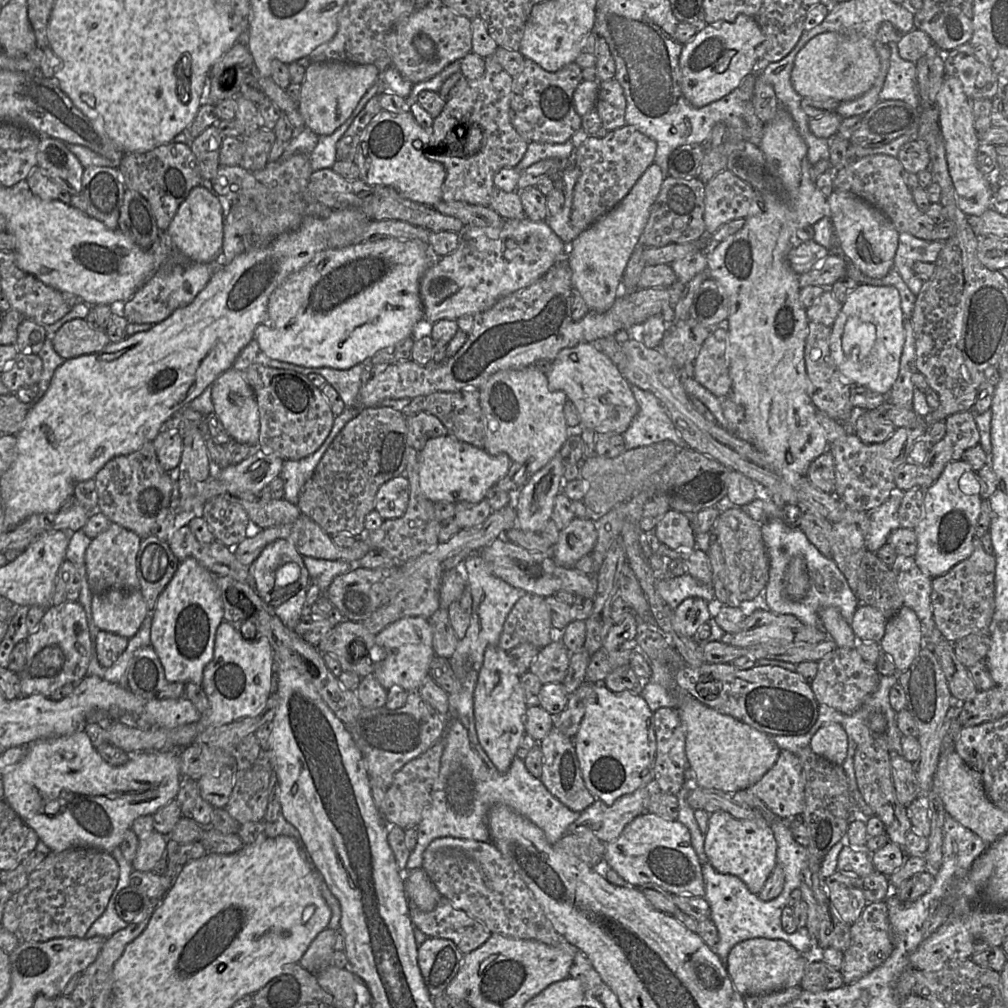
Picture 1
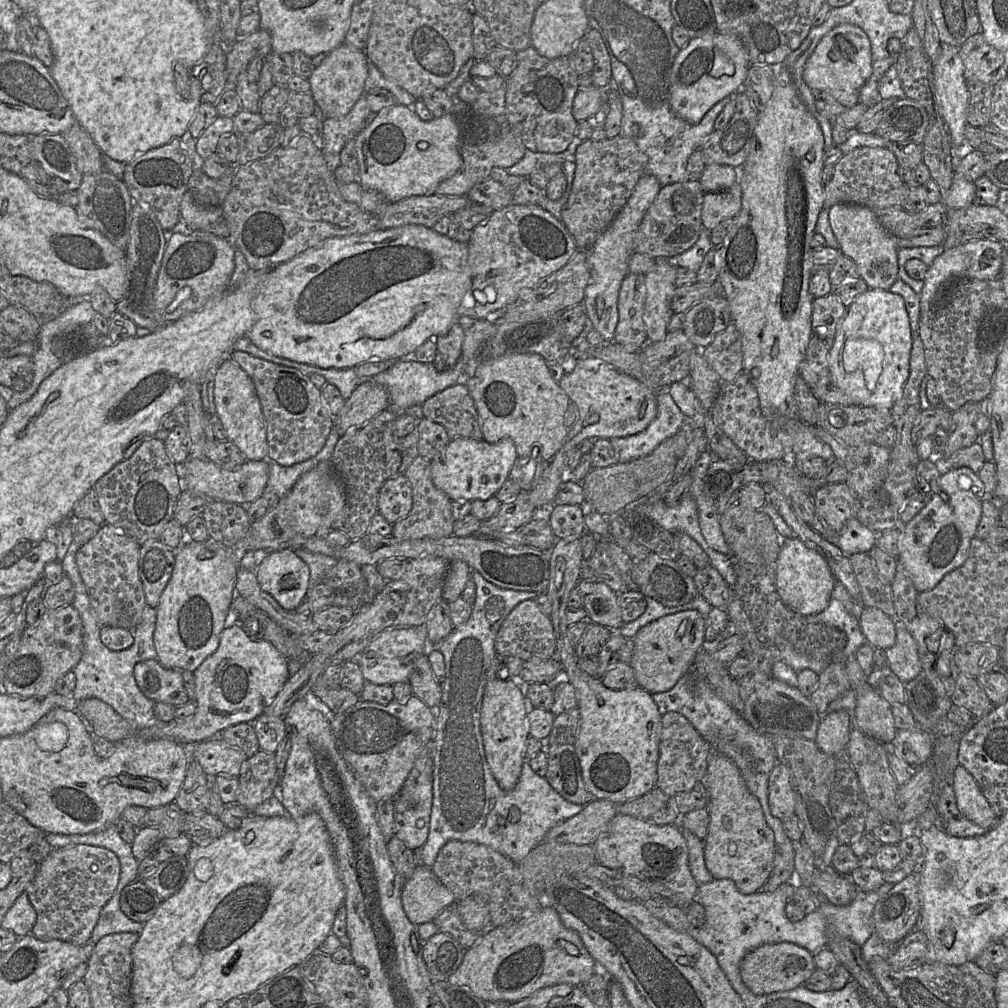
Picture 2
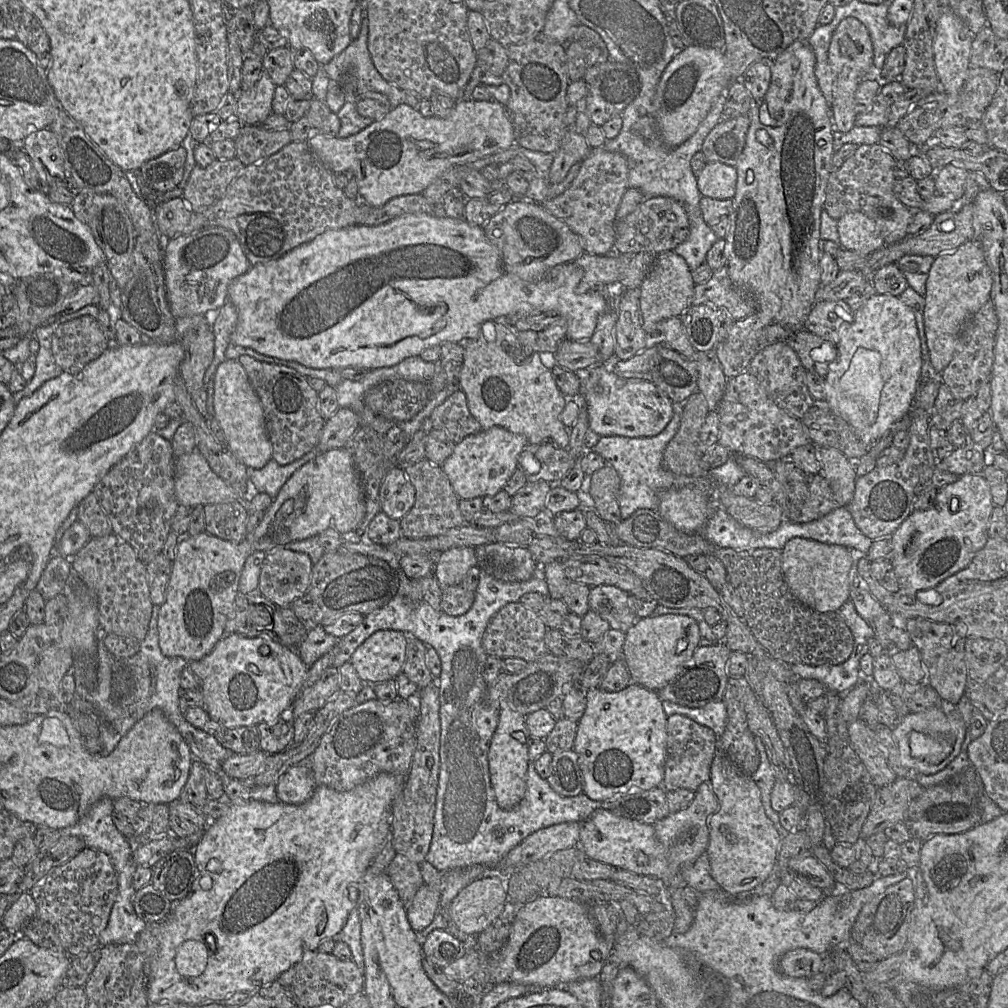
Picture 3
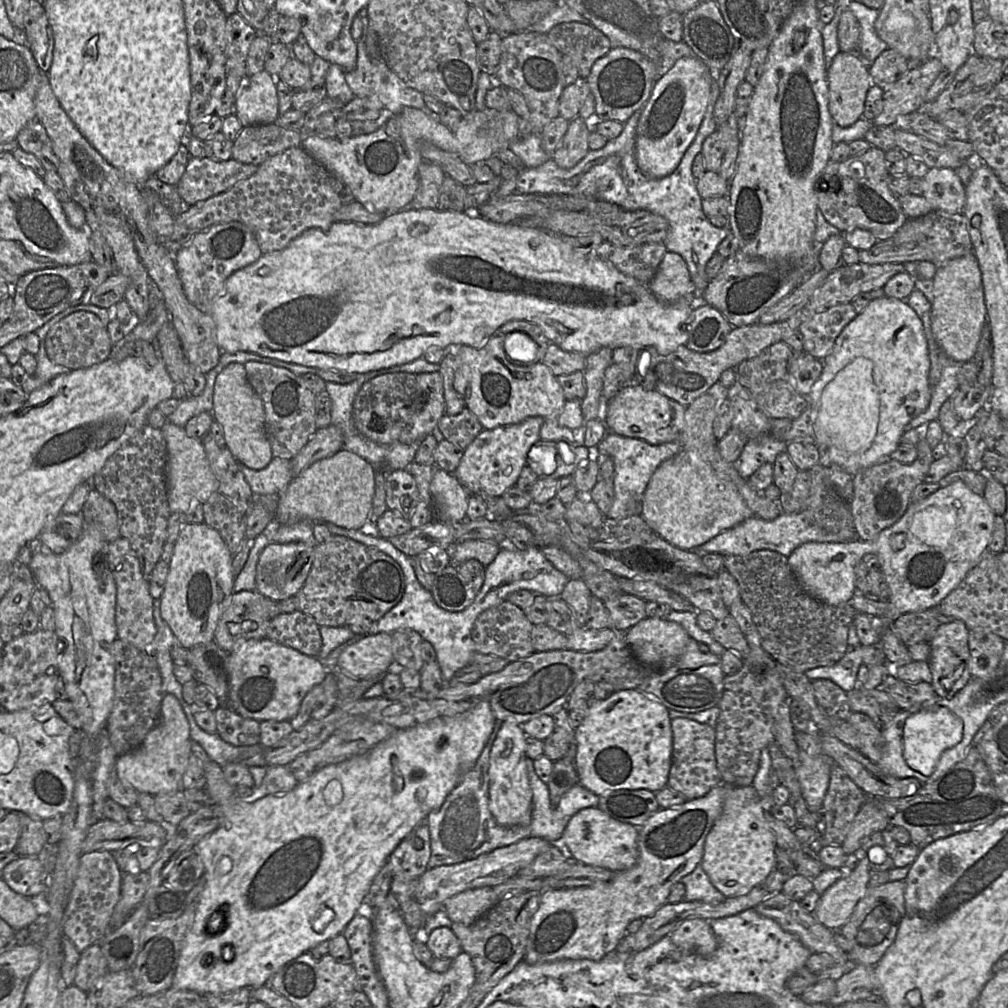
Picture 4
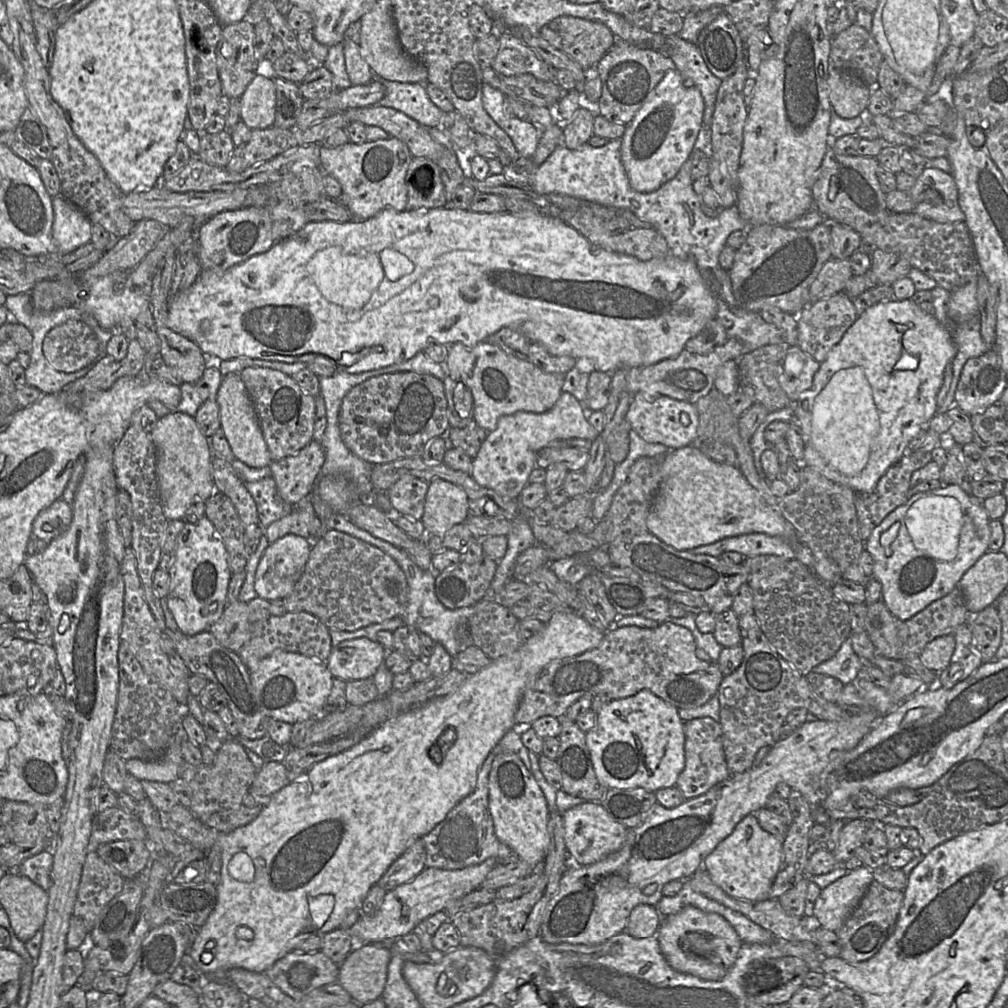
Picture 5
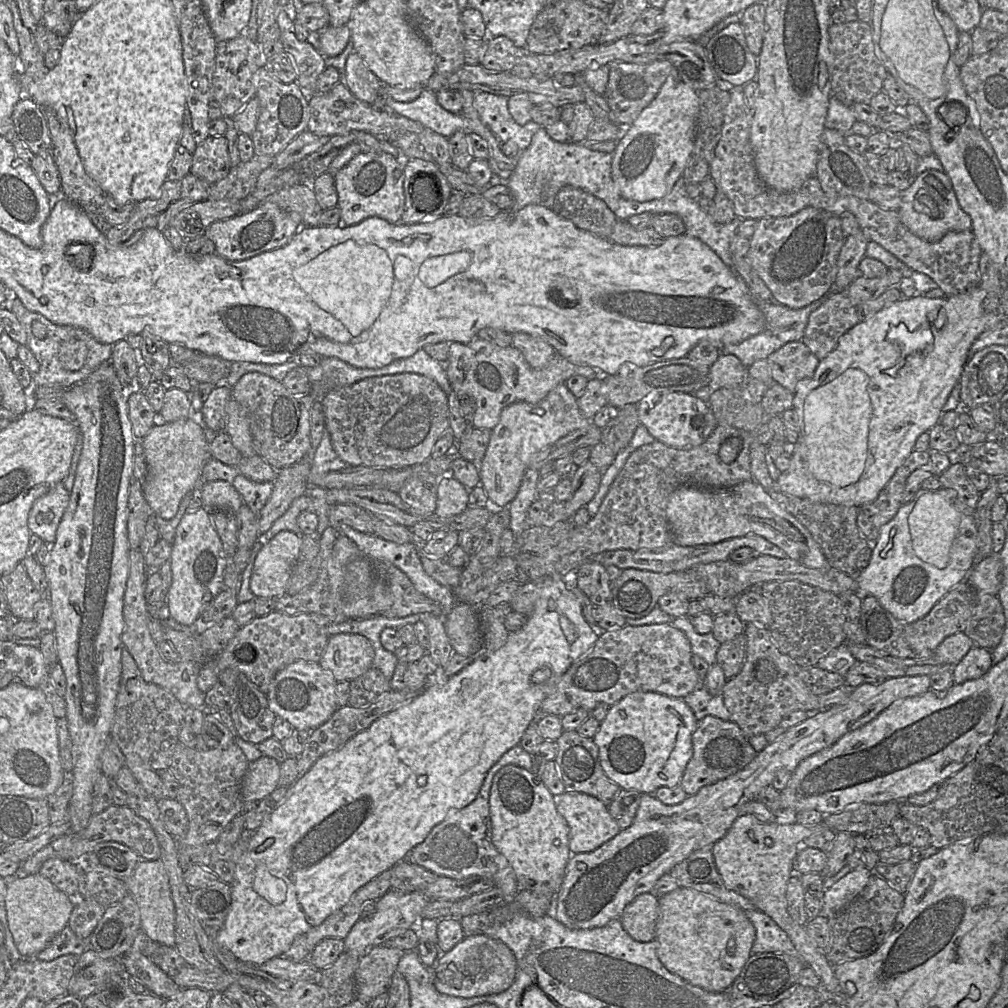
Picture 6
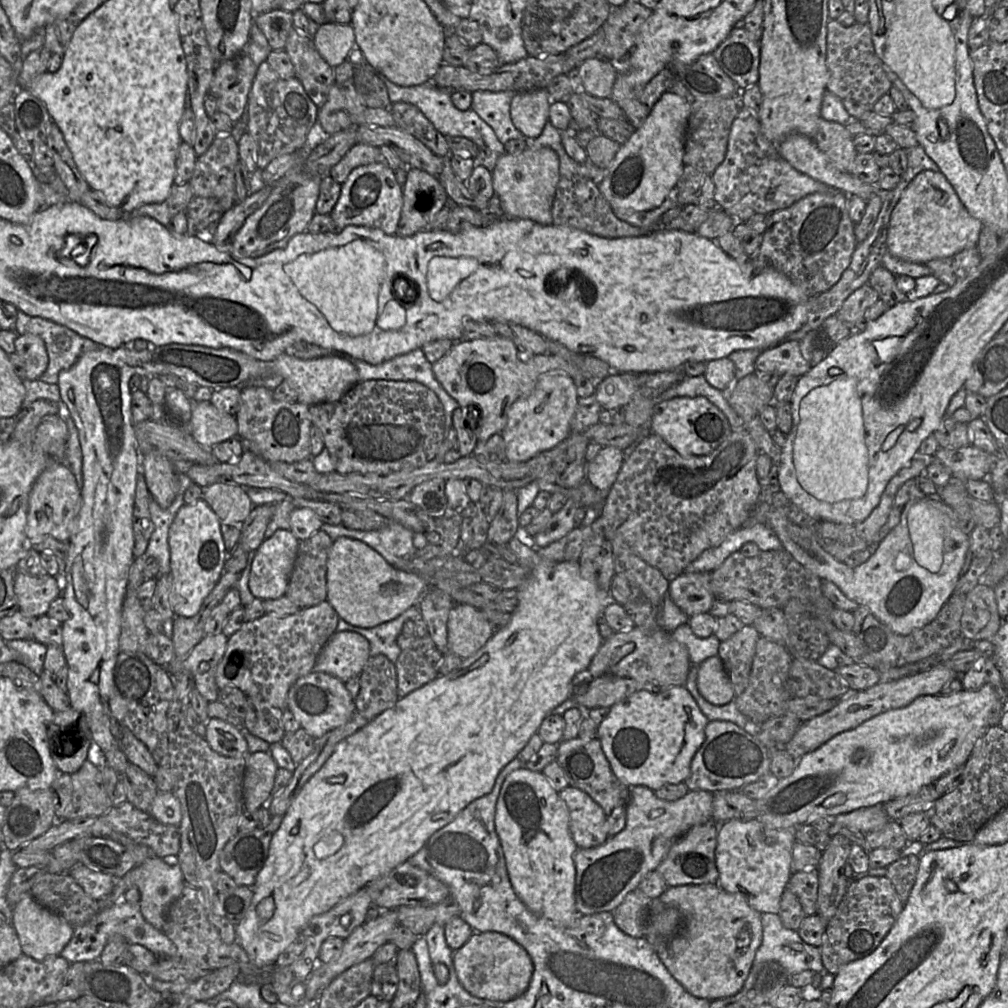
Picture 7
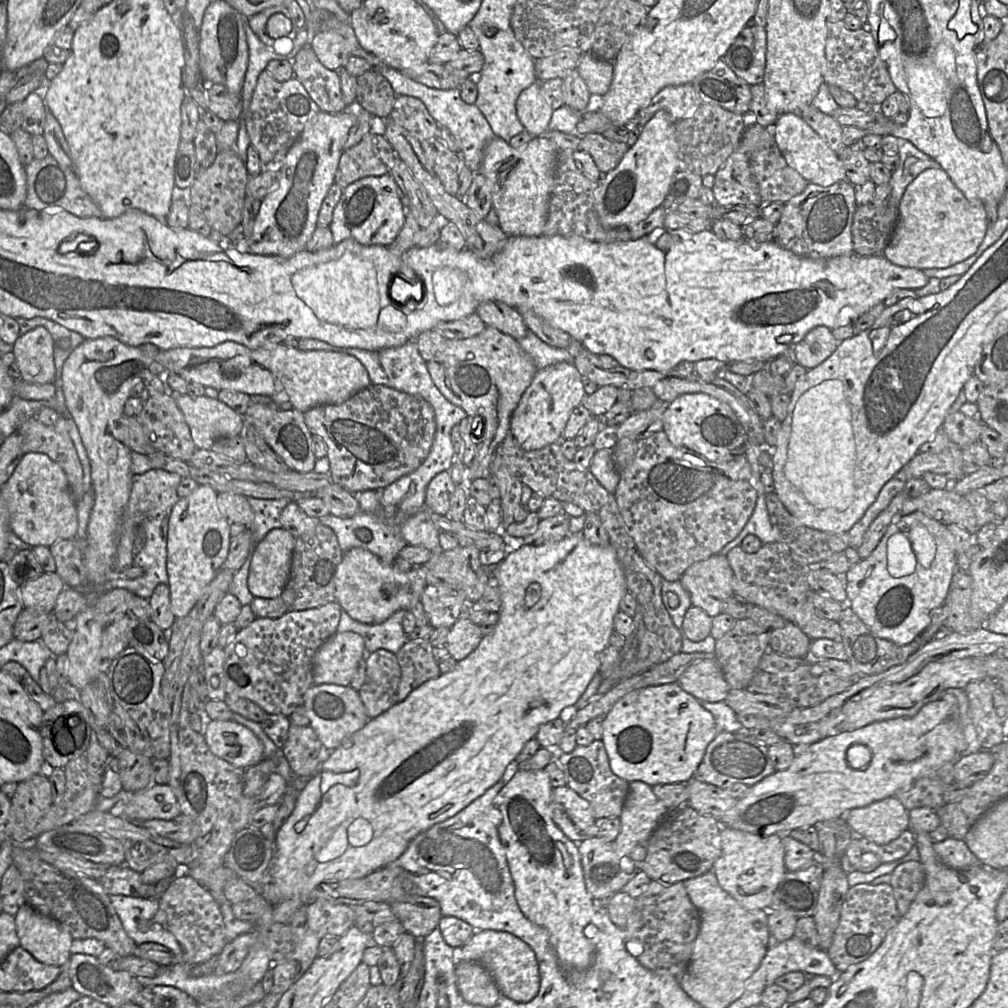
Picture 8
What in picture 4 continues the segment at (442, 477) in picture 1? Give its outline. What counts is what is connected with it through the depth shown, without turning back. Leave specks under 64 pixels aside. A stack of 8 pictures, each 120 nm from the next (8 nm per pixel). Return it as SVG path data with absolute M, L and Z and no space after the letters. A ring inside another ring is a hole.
M533 416L517 424L499 426L491 430L483 429L464 450L454 476L469 495L483 493L501 497L507 489L515 486L522 469L527 466L528 452L540 441L543 423L542 417Z

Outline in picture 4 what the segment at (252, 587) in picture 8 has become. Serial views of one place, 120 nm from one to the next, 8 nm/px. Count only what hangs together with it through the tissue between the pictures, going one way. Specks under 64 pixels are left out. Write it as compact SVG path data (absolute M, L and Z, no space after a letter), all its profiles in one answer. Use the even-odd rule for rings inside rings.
M303 542L269 543L256 567L256 591L275 602L294 597L303 587L313 563L313 548Z

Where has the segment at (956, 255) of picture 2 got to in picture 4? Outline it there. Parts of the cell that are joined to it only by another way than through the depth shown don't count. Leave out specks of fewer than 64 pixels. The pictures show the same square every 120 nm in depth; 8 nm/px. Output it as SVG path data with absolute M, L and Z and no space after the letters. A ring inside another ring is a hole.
M972 252L937 267L933 281L931 329L938 346L956 362L964 363L976 354L981 331L987 323L987 309L978 260Z

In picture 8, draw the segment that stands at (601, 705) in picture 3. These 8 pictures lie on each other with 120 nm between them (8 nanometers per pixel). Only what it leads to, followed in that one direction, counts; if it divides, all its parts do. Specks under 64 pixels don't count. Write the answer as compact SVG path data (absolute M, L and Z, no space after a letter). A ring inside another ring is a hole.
M678 683L632 691L617 701L603 721L601 740L613 773L627 782L642 781L649 786L687 783L691 780L703 759L707 746L720 731L712 713L701 703L685 692Z

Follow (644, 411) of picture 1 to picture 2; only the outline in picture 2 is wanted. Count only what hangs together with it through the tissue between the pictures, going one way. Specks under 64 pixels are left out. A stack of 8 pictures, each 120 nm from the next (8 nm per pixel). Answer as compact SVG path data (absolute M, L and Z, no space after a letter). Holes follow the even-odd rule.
M669 386L657 392L657 415L642 432L608 438L619 453L619 462L625 463L649 455L659 444L675 435L685 423L685 415L669 393Z

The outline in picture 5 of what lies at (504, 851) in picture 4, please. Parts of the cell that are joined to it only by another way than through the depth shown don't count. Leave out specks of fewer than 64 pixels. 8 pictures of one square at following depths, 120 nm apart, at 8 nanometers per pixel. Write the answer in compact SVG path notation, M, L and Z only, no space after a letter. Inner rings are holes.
M489 858L480 864L457 870L425 868L414 879L387 891L383 903L374 914L361 913L356 923L348 930L352 937L352 950L357 950L366 944L402 938L429 916L444 911L449 902L478 889L497 864L497 859Z

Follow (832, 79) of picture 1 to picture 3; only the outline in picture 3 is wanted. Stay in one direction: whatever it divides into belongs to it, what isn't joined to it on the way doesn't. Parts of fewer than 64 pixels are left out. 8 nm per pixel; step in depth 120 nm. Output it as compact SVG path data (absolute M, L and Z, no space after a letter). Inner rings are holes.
M855 17L844 18L835 29L828 50L828 62L835 76L844 67L860 71L864 78L873 65L872 42L865 25Z

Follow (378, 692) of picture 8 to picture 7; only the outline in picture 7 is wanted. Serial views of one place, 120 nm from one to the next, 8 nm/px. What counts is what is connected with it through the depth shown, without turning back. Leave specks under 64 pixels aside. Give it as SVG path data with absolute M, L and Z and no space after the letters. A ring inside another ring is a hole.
M385 655L370 657L360 674L360 690L354 698L356 711L372 720L399 700L395 663Z

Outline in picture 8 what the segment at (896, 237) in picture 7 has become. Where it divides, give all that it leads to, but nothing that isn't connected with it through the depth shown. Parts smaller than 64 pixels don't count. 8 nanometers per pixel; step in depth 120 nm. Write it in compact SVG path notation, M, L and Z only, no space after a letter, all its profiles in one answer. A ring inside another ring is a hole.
M930 168L906 188L893 234L882 254L900 267L947 268L975 254L987 230L985 205L967 199L942 168Z

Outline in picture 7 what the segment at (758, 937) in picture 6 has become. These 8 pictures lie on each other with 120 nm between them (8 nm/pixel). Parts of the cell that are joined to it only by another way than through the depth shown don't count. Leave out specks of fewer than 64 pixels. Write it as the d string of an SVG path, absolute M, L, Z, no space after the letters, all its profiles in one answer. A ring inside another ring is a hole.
M761 913L761 923L763 937L753 964L776 961L788 975L804 970L827 972L821 959L820 948L806 944L797 931L786 928L778 914Z

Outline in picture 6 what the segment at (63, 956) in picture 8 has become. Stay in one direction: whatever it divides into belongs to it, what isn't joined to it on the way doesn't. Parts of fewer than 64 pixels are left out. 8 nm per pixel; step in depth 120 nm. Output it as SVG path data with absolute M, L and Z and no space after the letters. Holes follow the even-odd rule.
M39 874L4 879L7 881L7 920L14 943L23 957L36 957L68 925L76 899L56 888L50 880Z

